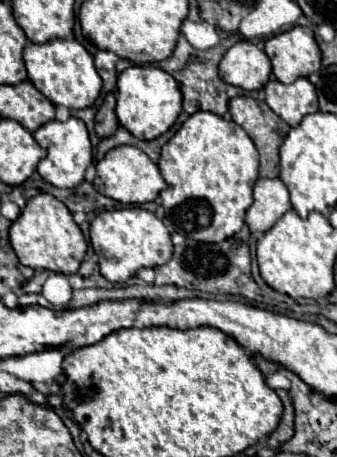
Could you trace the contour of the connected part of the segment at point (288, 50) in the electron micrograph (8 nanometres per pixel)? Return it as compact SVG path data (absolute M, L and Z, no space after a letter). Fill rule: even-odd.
M293 26L265 42L265 54L273 64L273 74L279 82L291 84L301 76L309 76L321 68L321 50L313 30Z

